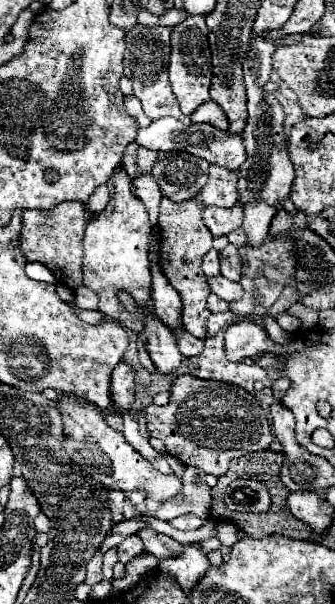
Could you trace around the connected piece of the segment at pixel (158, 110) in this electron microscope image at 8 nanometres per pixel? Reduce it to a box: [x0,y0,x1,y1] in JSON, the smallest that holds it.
[125,23,191,123]

